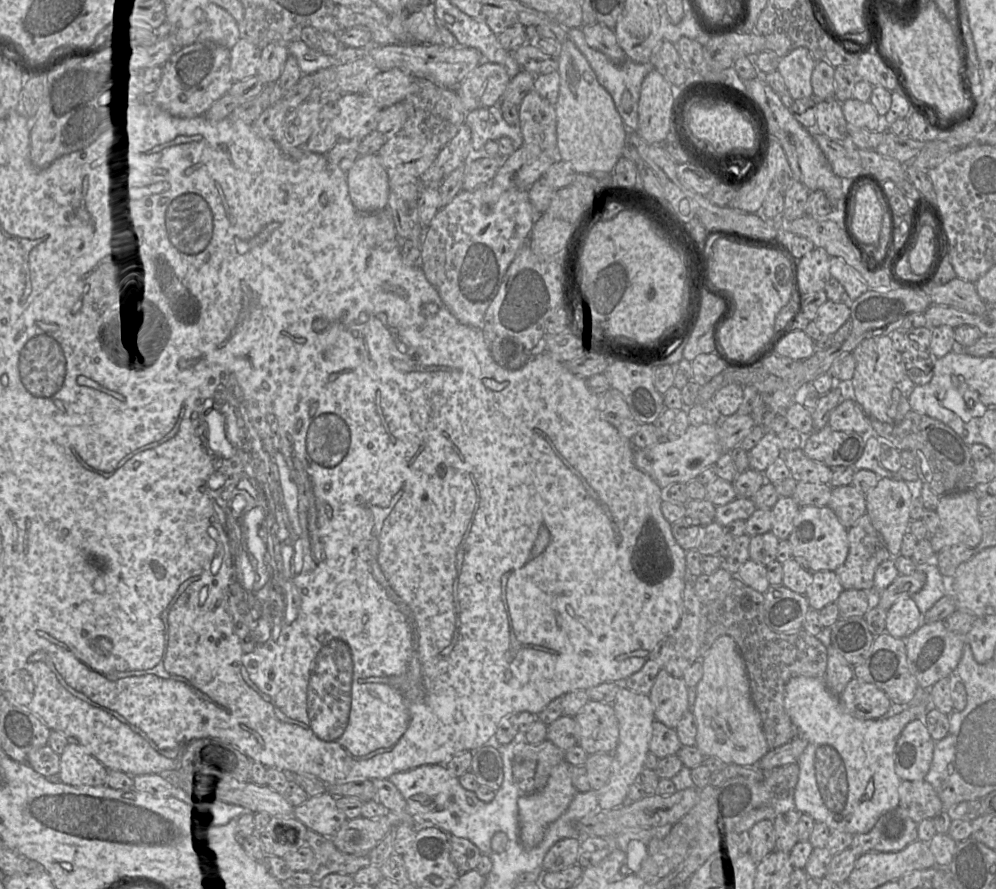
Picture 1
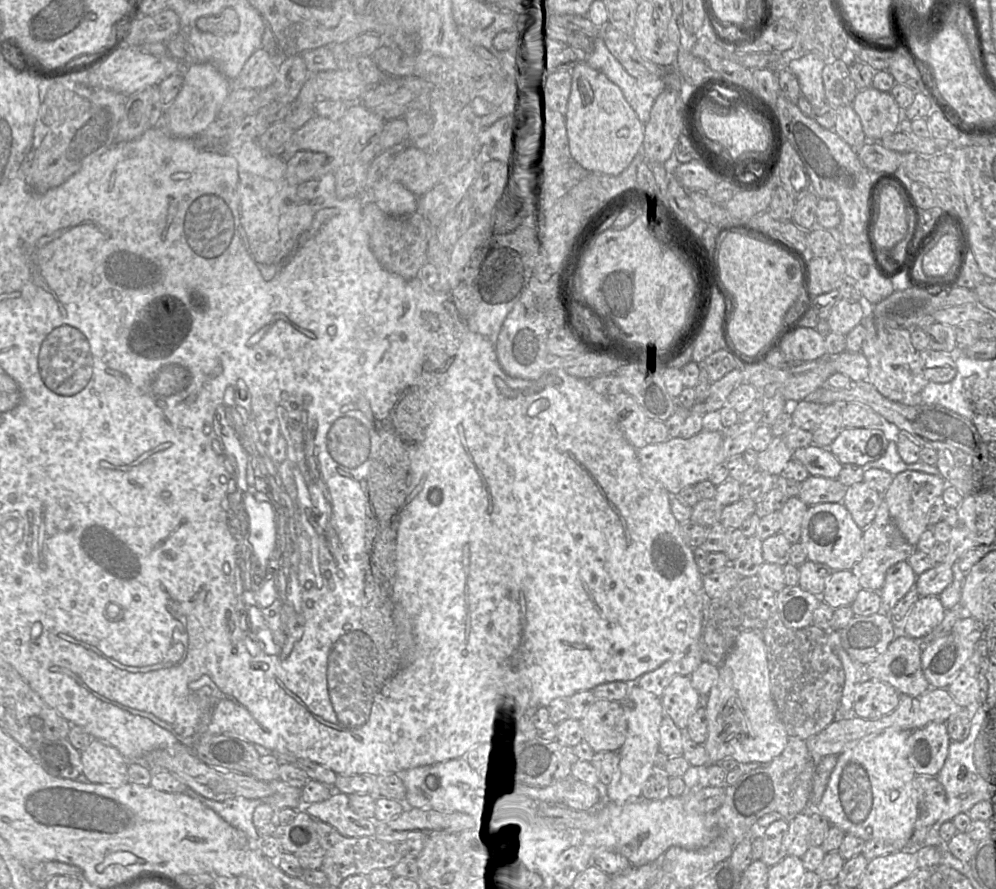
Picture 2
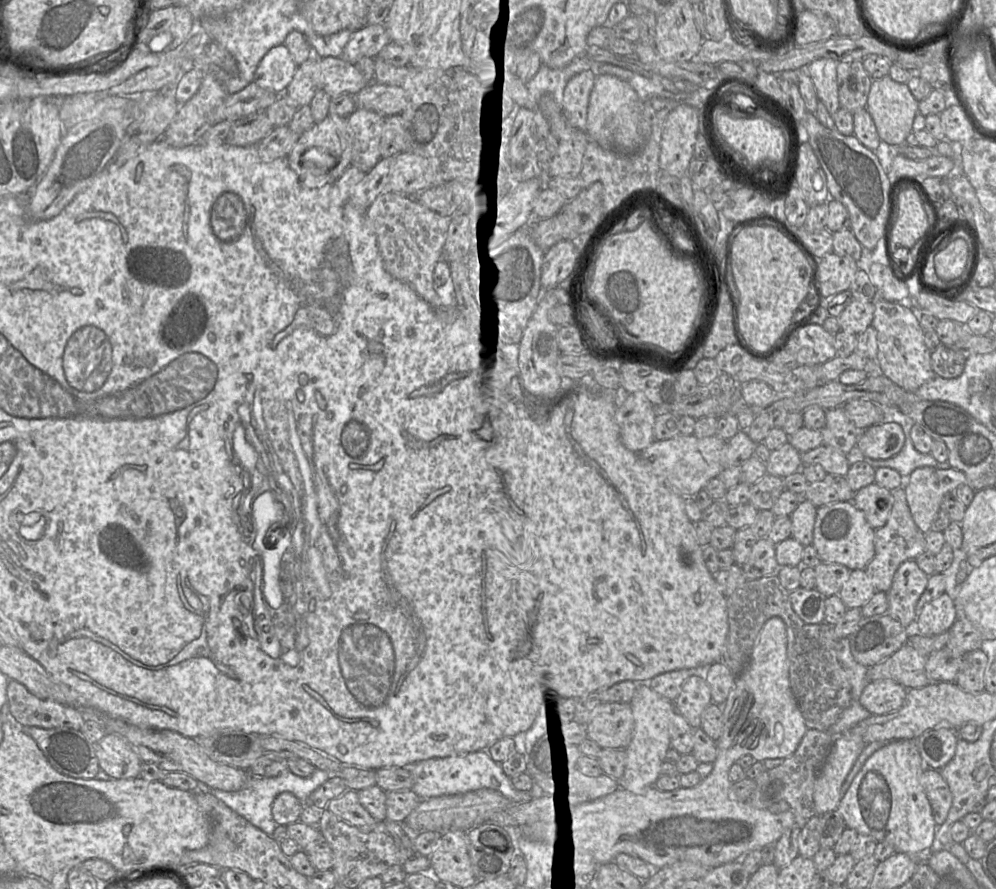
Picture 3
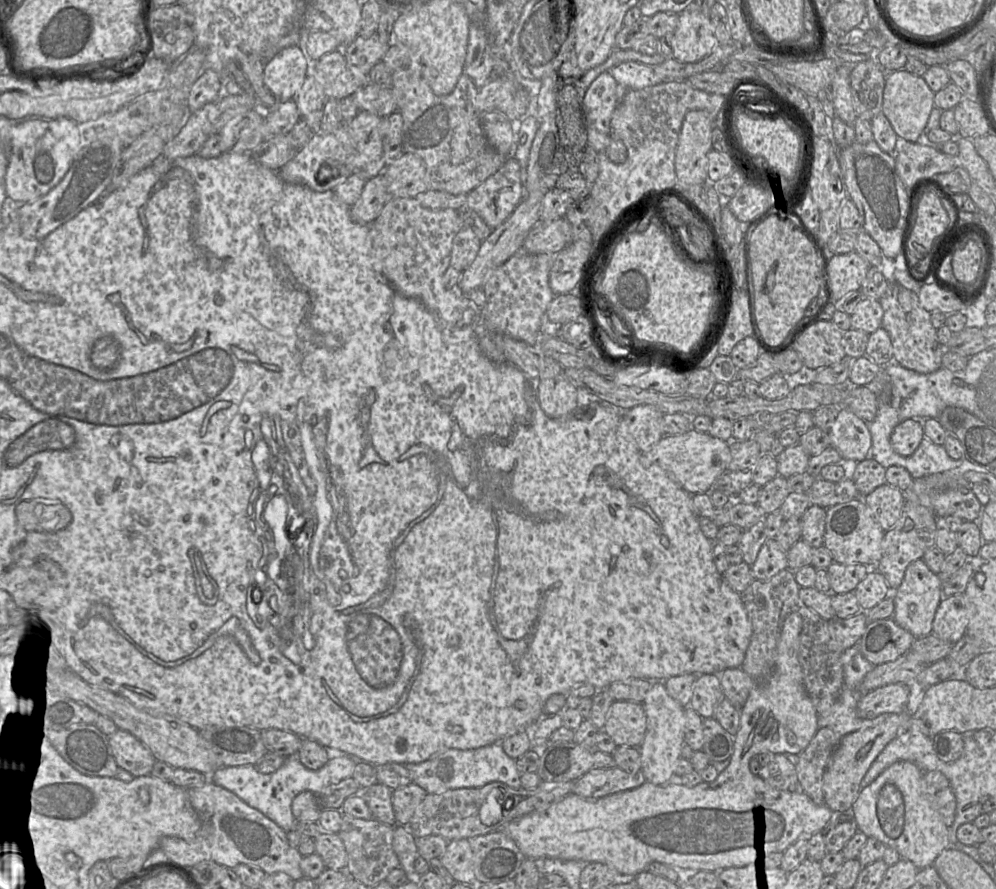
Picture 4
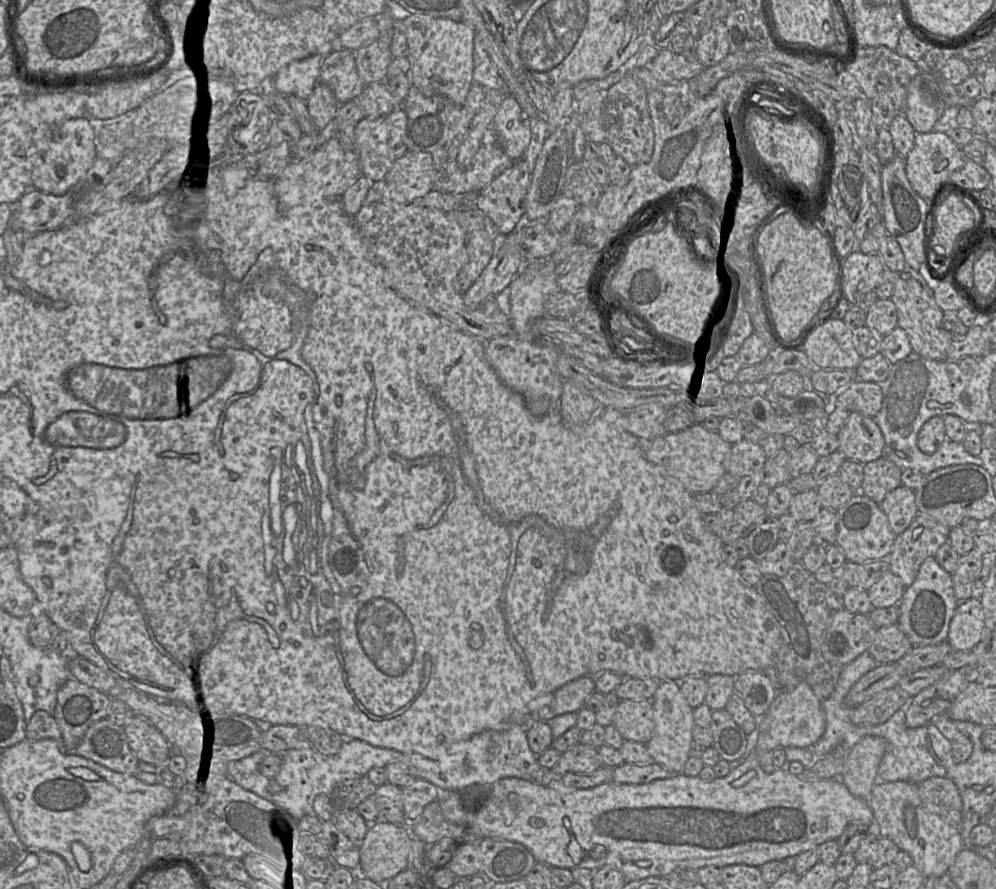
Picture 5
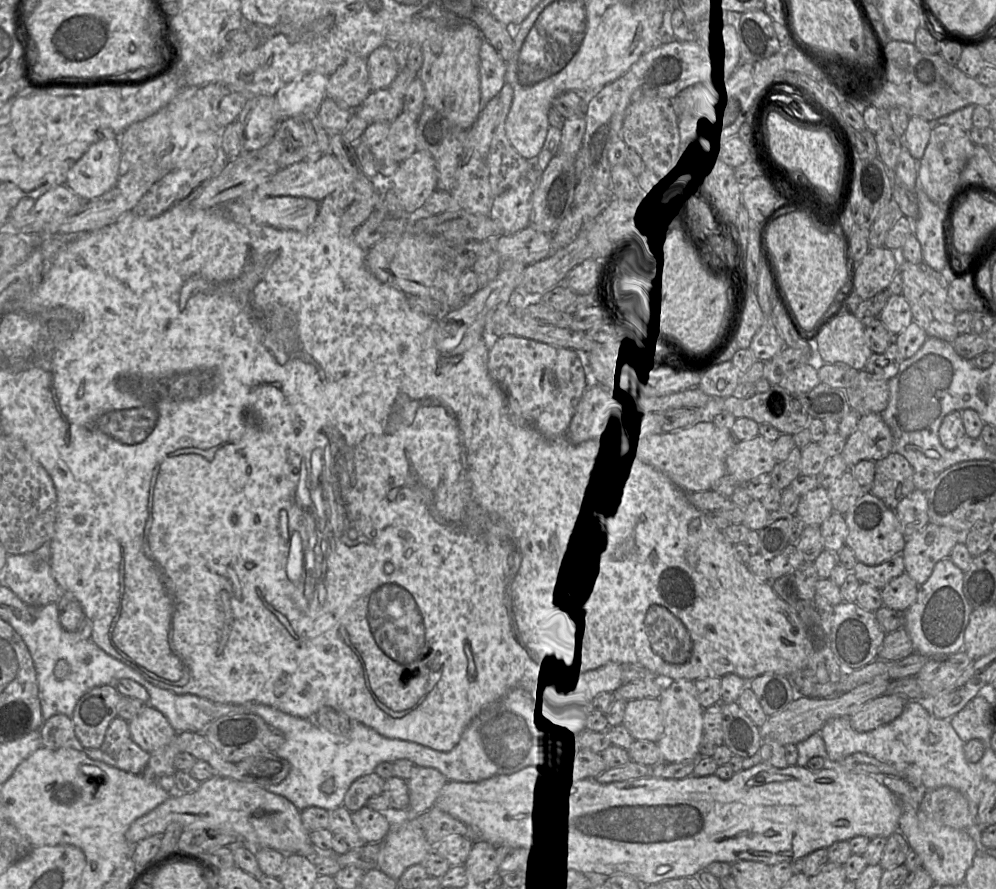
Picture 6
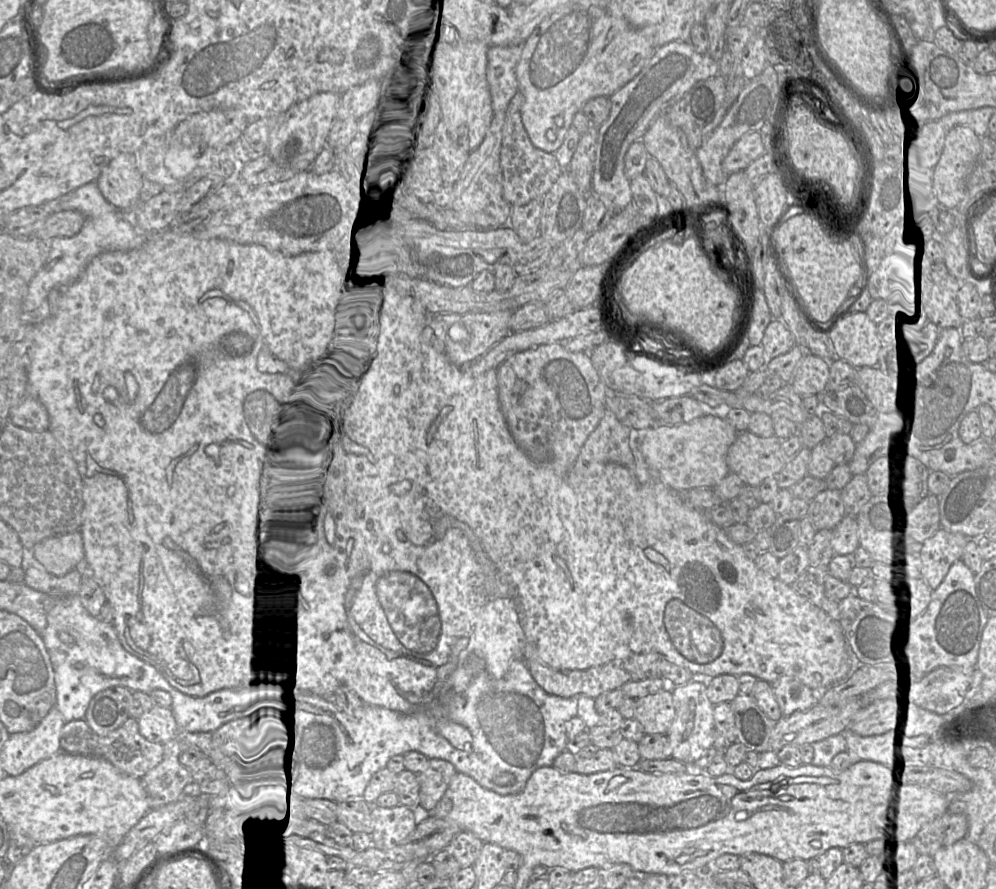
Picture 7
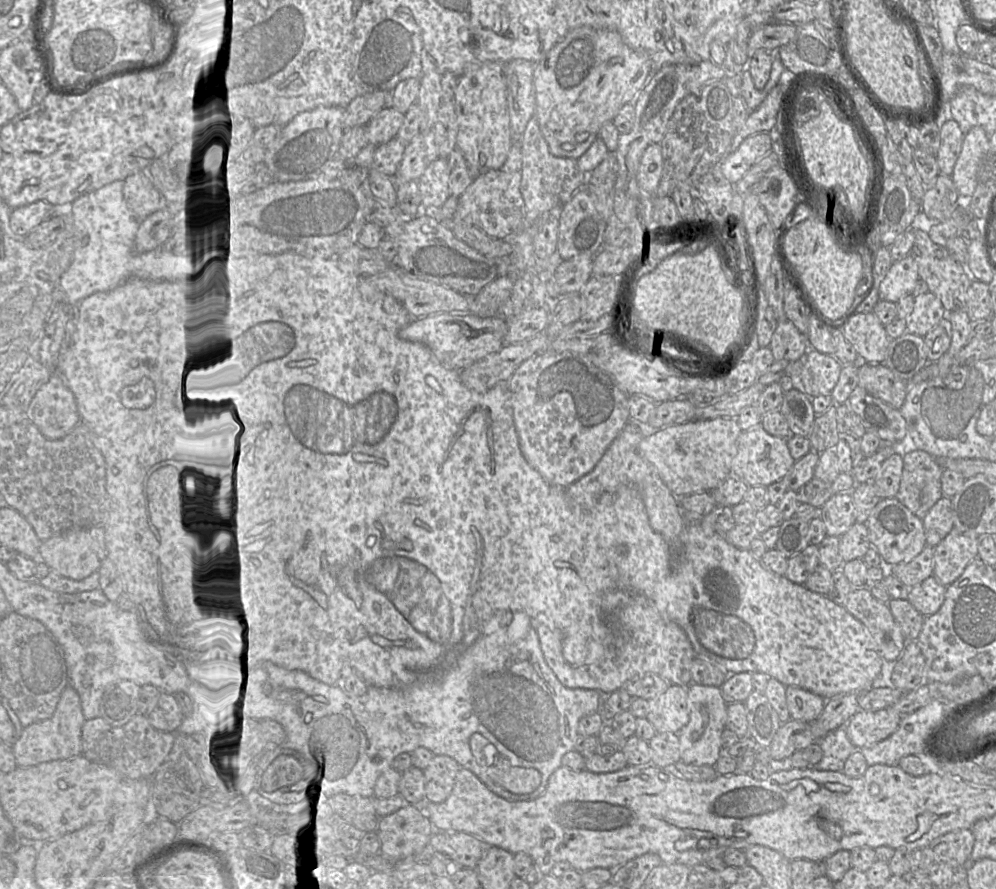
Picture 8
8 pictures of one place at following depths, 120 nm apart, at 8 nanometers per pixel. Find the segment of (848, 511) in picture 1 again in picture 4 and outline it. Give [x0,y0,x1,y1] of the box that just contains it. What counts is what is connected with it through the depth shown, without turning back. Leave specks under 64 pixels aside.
[862,484,904,532]

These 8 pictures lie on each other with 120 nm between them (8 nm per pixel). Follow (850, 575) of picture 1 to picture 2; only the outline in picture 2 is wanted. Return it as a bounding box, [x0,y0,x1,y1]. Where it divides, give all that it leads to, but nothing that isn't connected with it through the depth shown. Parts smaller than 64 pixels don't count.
[851,501,916,592]

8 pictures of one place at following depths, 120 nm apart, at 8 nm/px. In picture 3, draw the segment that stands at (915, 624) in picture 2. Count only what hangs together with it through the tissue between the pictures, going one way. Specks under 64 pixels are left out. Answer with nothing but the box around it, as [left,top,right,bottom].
[916,594,958,636]

